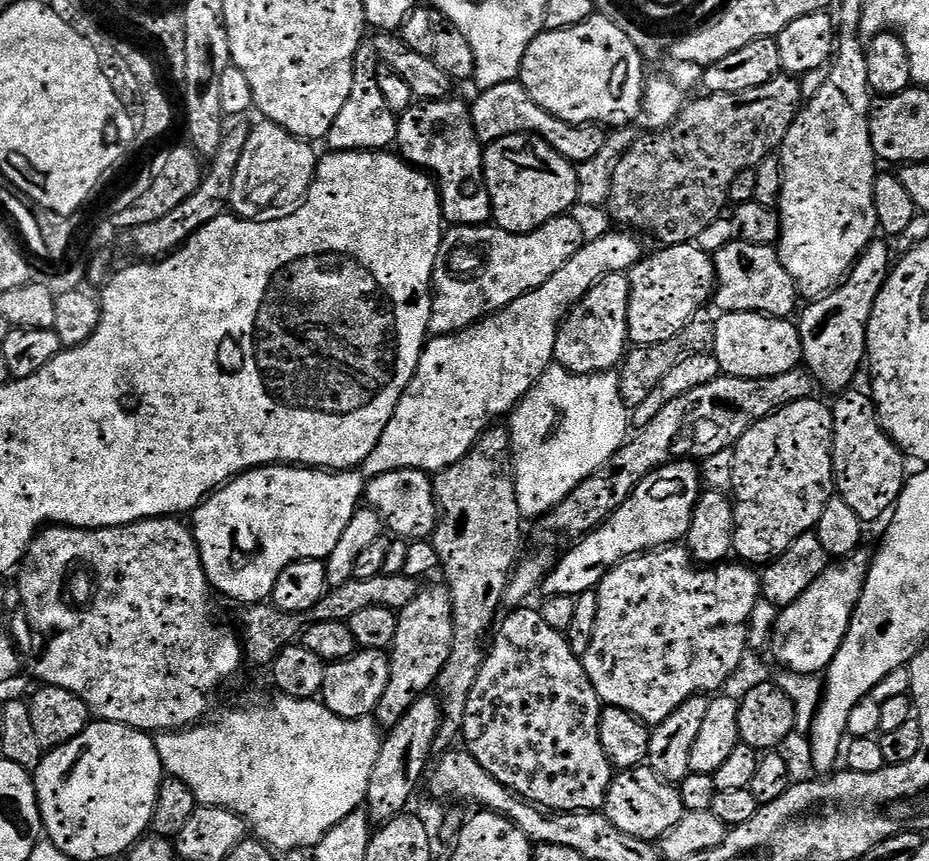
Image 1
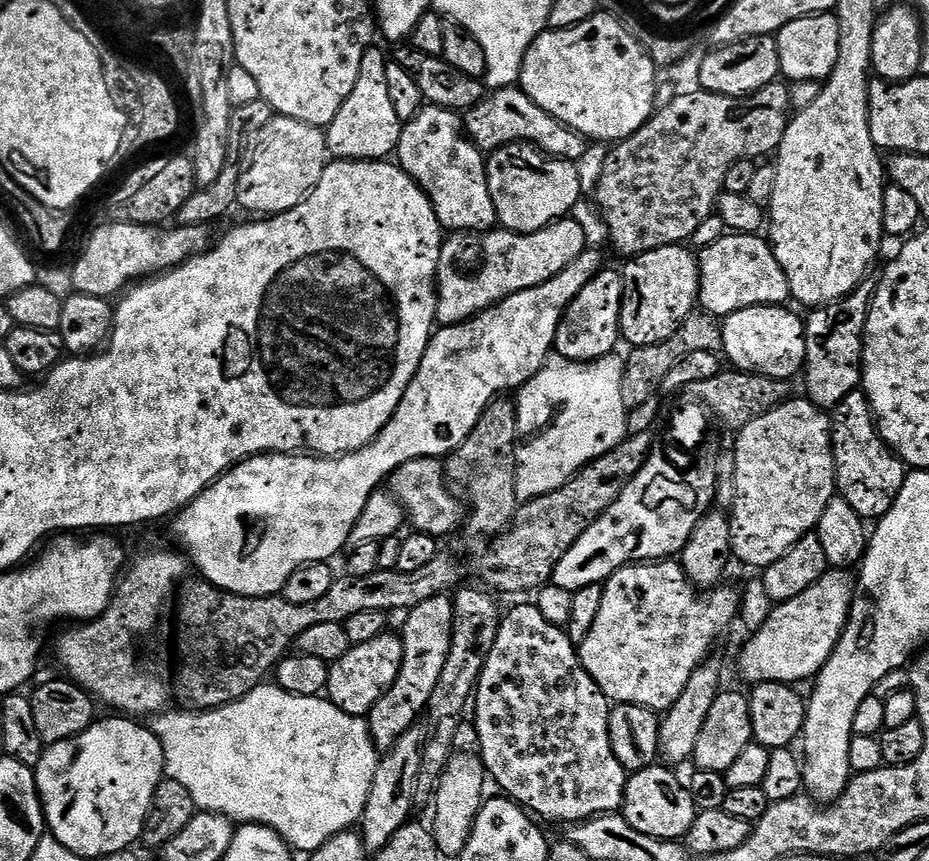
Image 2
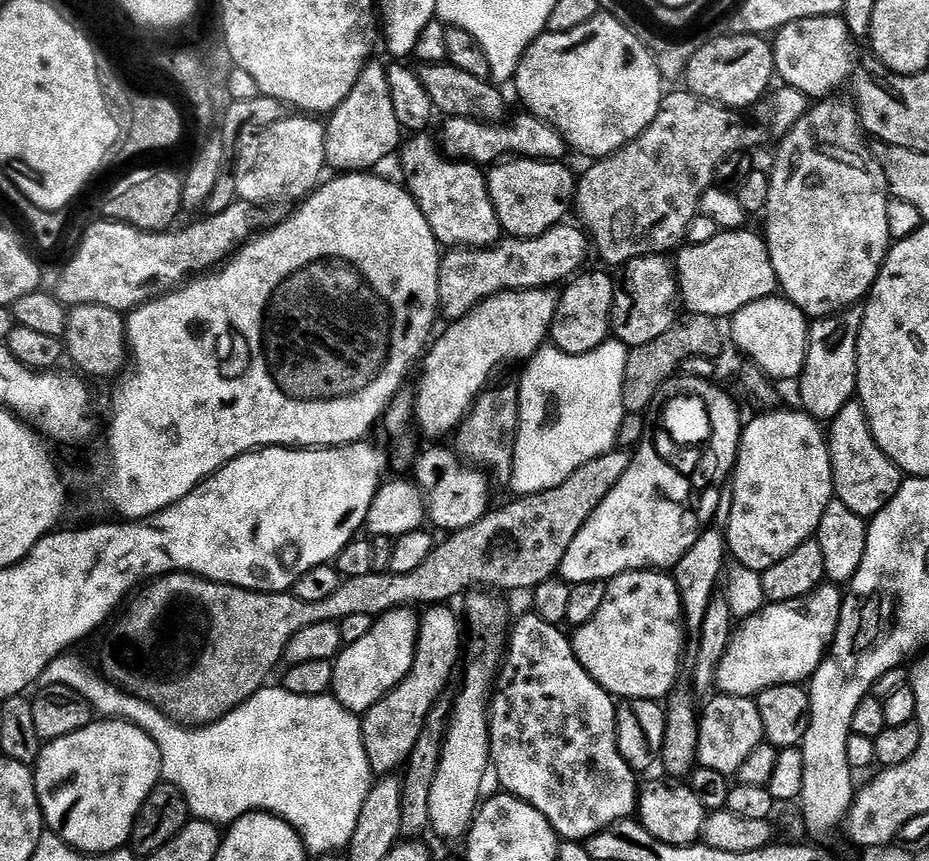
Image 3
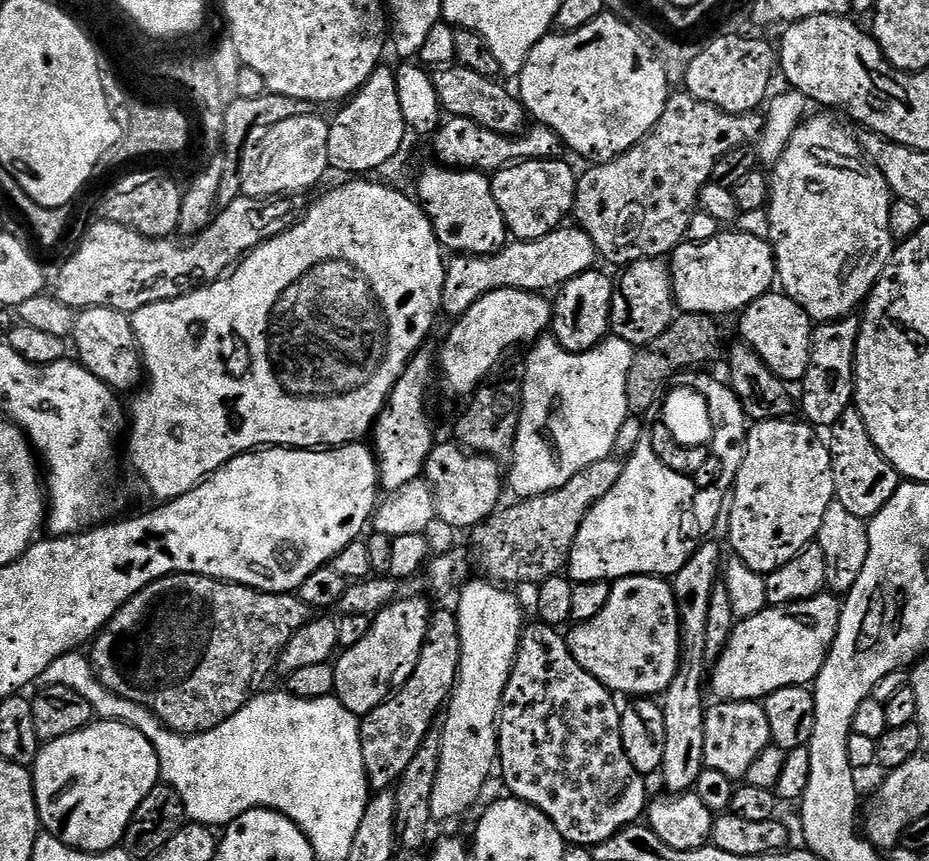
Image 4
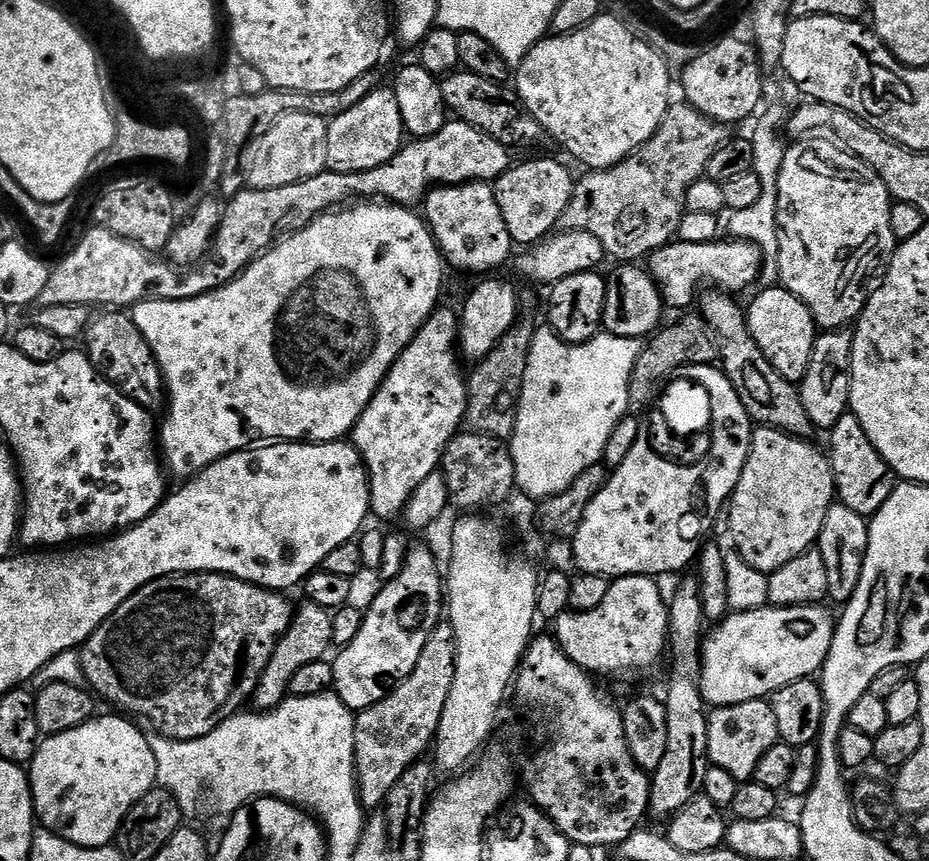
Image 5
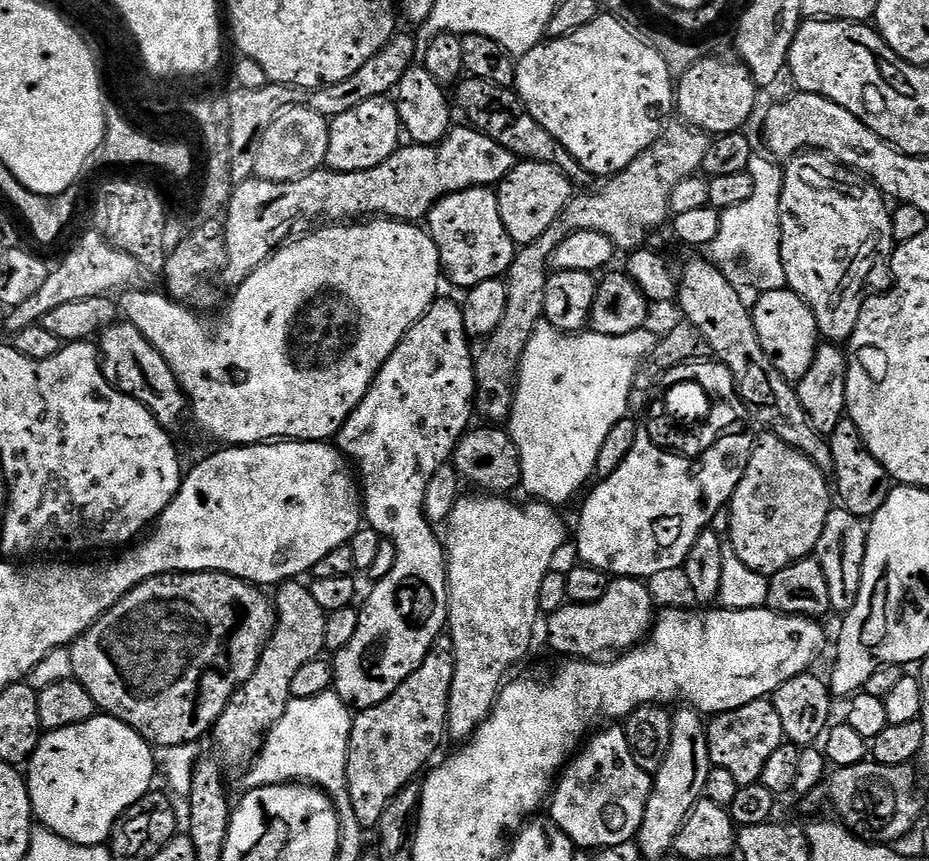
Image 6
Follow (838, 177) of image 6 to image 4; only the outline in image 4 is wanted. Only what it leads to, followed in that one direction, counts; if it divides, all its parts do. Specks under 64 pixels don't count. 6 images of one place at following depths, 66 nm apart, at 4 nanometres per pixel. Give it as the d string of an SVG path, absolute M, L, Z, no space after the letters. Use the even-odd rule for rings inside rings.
M809 115L794 130L793 137L790 138L789 145L785 148L785 153L781 155L780 160L771 169L770 191L766 205L769 218L768 240L772 245L772 252L776 256L776 274L779 287L784 295L789 296L794 302L798 302L798 306L802 306L802 310L806 310L806 314L814 322L840 320L844 316L853 315L867 301L869 294L872 293L872 287L878 282L882 270L888 264L894 251L894 241L890 234L890 206L894 197L888 188L886 178L866 159L854 132L852 136L851 130L836 117L839 115L824 115L828 116Z

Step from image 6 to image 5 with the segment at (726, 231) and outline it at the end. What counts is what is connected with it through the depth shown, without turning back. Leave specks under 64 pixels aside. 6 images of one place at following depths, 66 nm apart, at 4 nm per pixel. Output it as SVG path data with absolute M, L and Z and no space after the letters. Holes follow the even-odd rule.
M772 104L761 111L755 121L754 134L750 139L754 146L754 166L752 171L758 174L762 181L762 196L750 206L750 210L740 210L729 215L726 222L727 233L733 238L744 240L760 249L762 258L761 283L766 286L775 285L779 281L779 268L777 266L778 232L777 232L777 186L778 176L781 173L782 162L787 152L786 144L780 138L787 123L788 110L780 104Z

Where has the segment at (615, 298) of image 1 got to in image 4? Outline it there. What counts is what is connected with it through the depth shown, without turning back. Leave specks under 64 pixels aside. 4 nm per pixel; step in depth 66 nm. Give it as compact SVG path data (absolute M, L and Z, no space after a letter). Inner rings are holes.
M593 270L578 274L578 278L570 278L570 282L555 293L550 332L567 352L590 350L609 335L613 283L611 275L608 277L604 272Z

